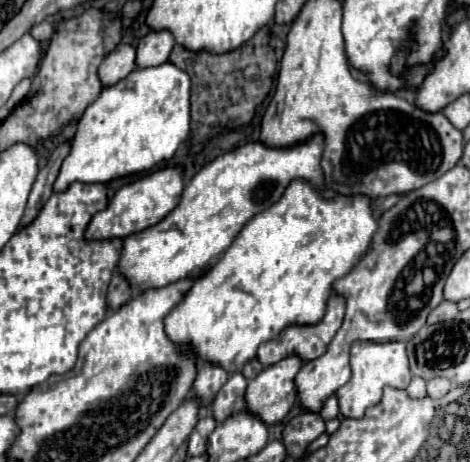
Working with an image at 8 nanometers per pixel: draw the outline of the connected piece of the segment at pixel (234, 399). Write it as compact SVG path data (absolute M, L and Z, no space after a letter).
M234 373L228 379L228 383L218 391L216 399L212 401L212 411L214 411L216 423L222 423L226 417L236 415L238 411L244 409L244 405L246 405L246 401L244 401L246 385L248 385L248 381L244 379L244 375Z

